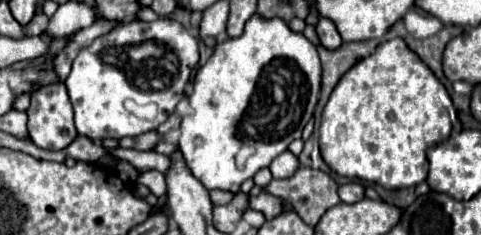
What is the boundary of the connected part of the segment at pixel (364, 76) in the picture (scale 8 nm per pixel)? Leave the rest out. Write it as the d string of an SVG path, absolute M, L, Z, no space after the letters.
M402 37L380 43L368 57L360 59L342 75L324 107L320 125L320 153L324 161L338 175L372 181L386 189L404 189L426 181L426 149L434 143L446 141L452 131L446 109L450 95L444 91L446 87L436 79L430 67L418 59L418 55L406 45Z

